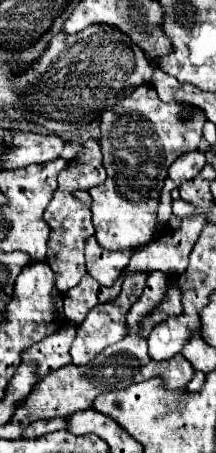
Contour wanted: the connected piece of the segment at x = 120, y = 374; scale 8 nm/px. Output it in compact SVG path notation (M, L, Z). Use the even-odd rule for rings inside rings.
M163 271L149 273L141 297L131 305L131 309L127 313L127 335L119 343L115 343L115 345L107 347L105 351L101 351L89 365L77 367L77 365L69 363L69 365L63 365L57 371L49 373L41 381L37 381L31 395L25 399L23 413L31 415L33 421L37 421L37 419L53 419L53 417L69 417L69 415L73 415L77 411L91 409L95 397L105 393L105 391L125 389L131 383L147 381L147 379L153 379L153 377L161 377L163 387L167 387L167 389L187 387L187 383L191 381L191 377L195 373L191 363L183 355L175 355L175 357L171 357L167 361L151 359L149 353L147 353L147 339L141 335L141 321L145 317L151 317L151 311L155 311L155 307L159 307L159 303L165 299L167 283L169 283L167 273L163 273Z

